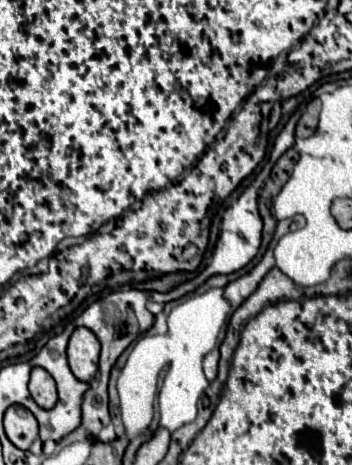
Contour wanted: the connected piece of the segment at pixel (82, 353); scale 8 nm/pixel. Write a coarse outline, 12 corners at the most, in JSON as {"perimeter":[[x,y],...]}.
{"perimeter":[[77,327],[67,345],[69,367],[89,381],[99,363],[99,339]]}

